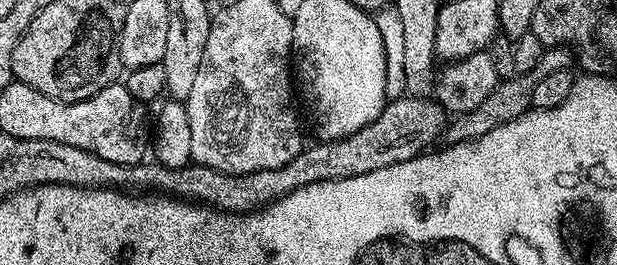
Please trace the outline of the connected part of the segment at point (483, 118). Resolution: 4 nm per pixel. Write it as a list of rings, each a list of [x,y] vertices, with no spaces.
[[[563,46],[545,49],[544,55],[538,64],[534,65],[534,68],[531,68],[528,72],[516,74],[512,78],[497,81],[494,92],[490,92],[490,96],[486,96],[486,100],[482,100],[482,104],[478,104],[478,108],[474,108],[465,114],[455,115],[447,123],[442,135],[443,141],[448,144],[469,142],[478,136],[486,136],[486,132],[494,132],[494,128],[498,128],[502,124],[510,124],[510,120],[518,120],[518,116],[522,116],[526,111],[533,109],[532,97],[534,96],[534,87],[544,77],[550,76],[550,72],[572,70],[573,66],[574,54],[571,49]]]

